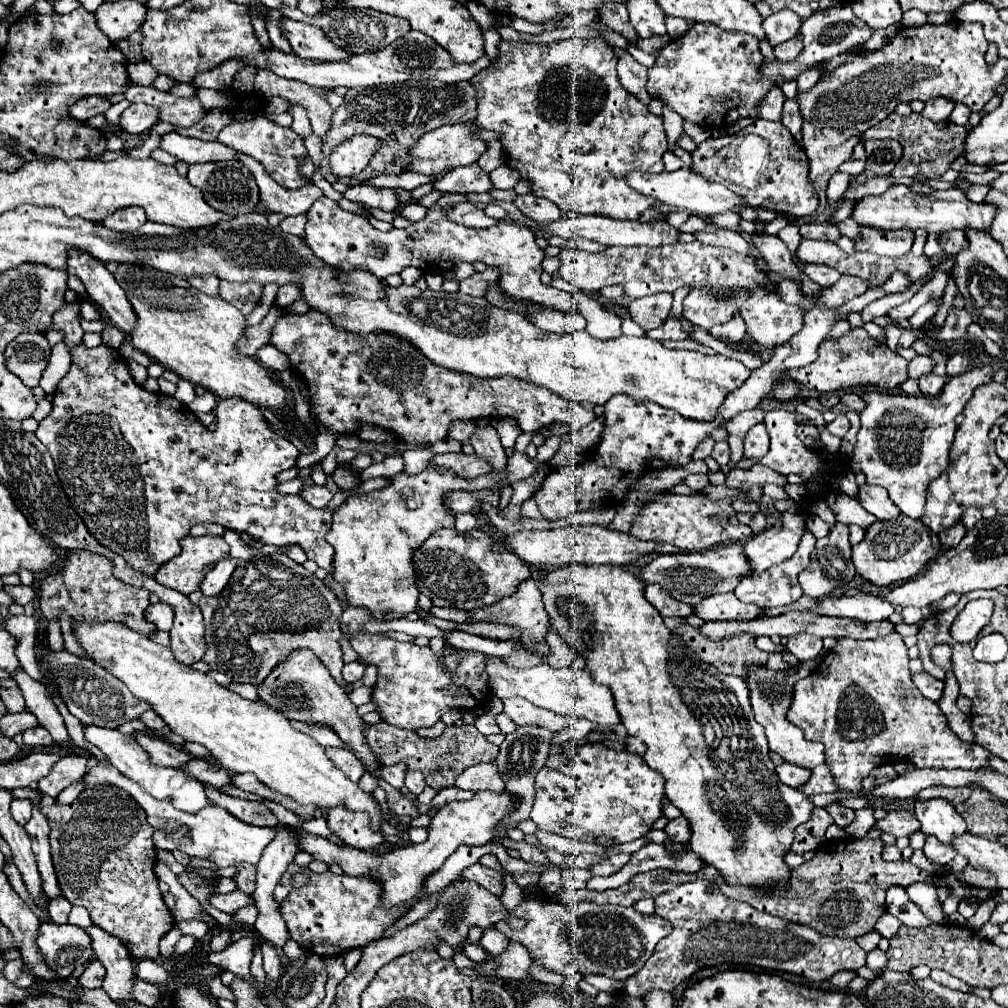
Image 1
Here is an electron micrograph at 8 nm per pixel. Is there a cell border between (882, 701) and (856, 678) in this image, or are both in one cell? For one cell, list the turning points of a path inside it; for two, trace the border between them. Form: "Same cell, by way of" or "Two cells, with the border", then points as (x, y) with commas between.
Same cell, by way of (870, 689)

